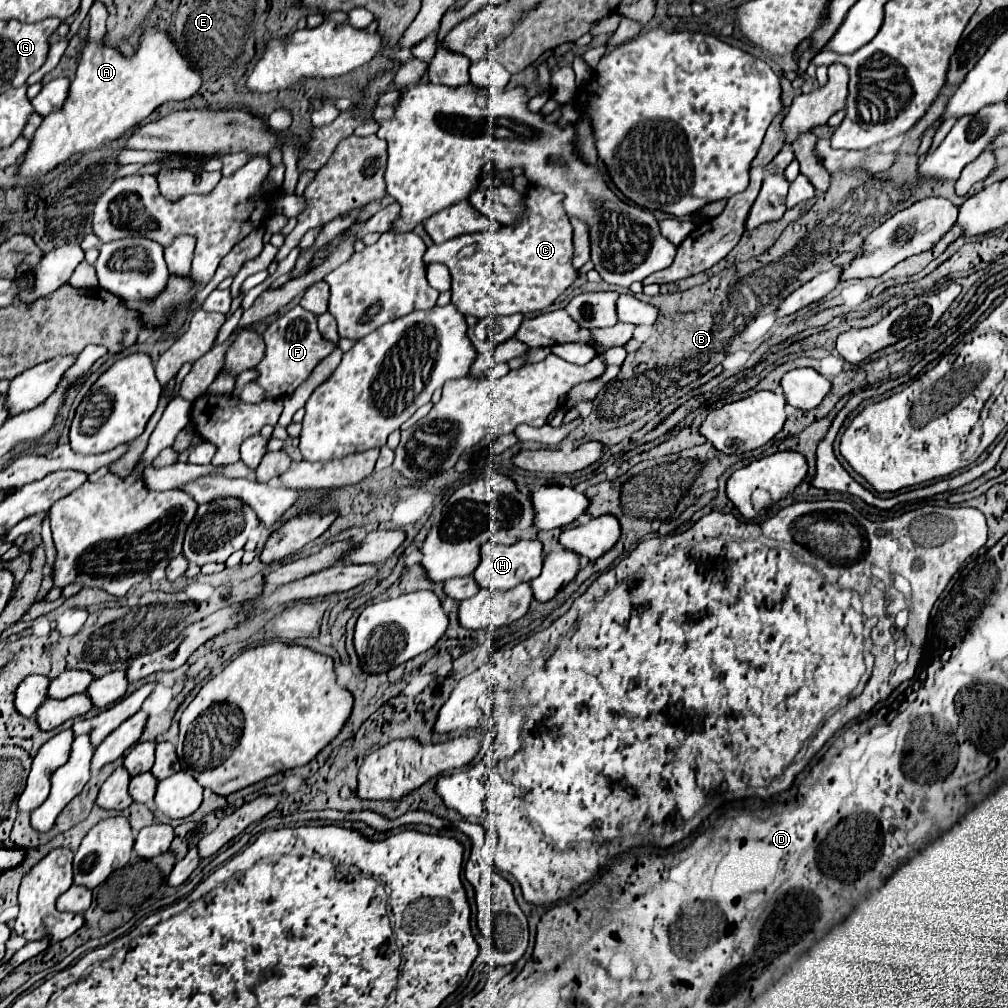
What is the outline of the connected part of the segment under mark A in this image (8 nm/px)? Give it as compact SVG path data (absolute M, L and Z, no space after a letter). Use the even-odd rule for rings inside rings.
M94 1L90 9L88 39L76 67L76 77L70 83L68 99L58 111L44 117L26 159L18 167L18 177L42 177L68 157L82 153L84 149L96 149L104 141L114 141L138 127L162 103L184 101L200 89L200 73L180 53L168 31L156 27L142 29L138 49L126 57L116 47L104 43L107 18L106 7L100 1Z

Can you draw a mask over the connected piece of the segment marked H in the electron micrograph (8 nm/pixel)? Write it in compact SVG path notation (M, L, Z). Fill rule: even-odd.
M518 541L514 545L498 545L498 543L486 543L482 547L482 559L480 565L474 569L472 577L480 587L486 589L512 589L518 583L528 583L536 575L540 575L542 567L542 545L538 541Z

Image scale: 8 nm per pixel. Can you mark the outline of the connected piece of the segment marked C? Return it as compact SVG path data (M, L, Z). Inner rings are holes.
M530 185L524 195L524 215L512 225L500 225L488 231L470 233L448 239L440 245L432 245L424 253L424 263L442 263L450 269L452 275L452 305L462 315L472 315L478 319L490 315L514 315L514 313L532 313L550 307L578 277L578 271L572 267L572 229L568 215L562 207L564 195L546 191L544 187ZM474 245L472 257L458 257L460 249Z

